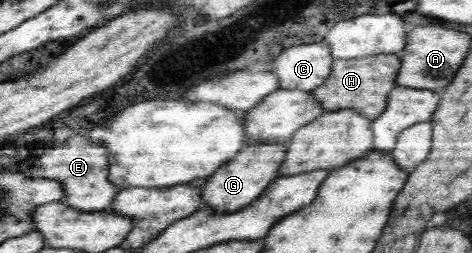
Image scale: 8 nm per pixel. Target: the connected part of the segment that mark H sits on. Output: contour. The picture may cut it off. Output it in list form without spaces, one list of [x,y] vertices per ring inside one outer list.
[[[378,54],[356,59],[333,59],[329,76],[320,84],[320,87],[316,87],[311,93],[324,111],[353,110],[360,116],[364,116],[365,119],[372,121],[385,110],[388,95],[396,87],[395,77],[400,66],[401,58],[398,54]]]

